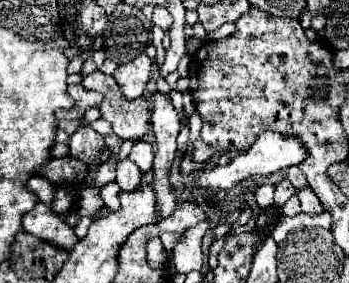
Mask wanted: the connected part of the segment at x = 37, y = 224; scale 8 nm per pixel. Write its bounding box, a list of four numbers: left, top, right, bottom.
[23,203,77,251]

